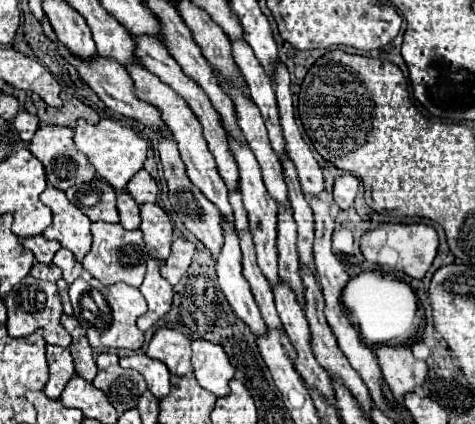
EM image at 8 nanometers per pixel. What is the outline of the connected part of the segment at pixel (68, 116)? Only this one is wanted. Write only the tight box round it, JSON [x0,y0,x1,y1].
[32,95,100,127]

